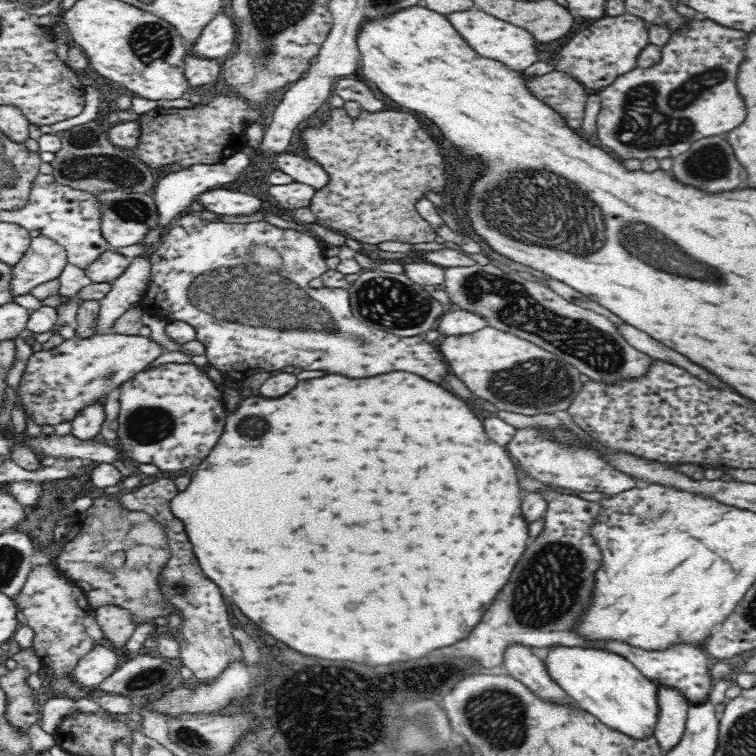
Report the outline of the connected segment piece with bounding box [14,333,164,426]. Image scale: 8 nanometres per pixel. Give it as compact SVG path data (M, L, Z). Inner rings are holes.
M96 333L86 338L64 339L52 350L33 352L15 390L17 400L14 404L22 405L26 422L28 417L40 426L71 422L85 406L105 400L111 391L117 392L123 382L142 372L162 355L163 350L150 337L141 335L114 333L107 336Z

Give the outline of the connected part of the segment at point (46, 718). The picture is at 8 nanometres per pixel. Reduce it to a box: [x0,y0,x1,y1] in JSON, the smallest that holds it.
[40,694,115,734]

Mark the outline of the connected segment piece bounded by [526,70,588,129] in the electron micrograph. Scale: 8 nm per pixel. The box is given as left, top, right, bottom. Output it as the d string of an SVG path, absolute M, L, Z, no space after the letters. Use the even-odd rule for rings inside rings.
M556 70L527 78L526 82L532 94L536 94L536 98L560 113L568 126L572 129L582 127L588 98L582 83L572 75Z

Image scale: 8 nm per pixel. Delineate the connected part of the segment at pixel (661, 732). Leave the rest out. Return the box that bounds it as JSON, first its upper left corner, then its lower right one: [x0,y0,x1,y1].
[653,685,688,753]

